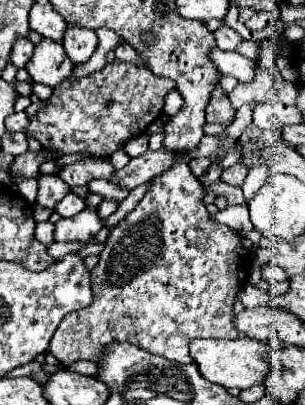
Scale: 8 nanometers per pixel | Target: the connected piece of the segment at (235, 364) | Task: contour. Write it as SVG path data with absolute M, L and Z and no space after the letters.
M248 337L240 339L194 339L190 341L190 357L194 359L198 371L206 381L216 383L224 389L248 389L256 383L264 381L268 371L266 361L262 361L262 353L266 349L264 341L250 341Z

